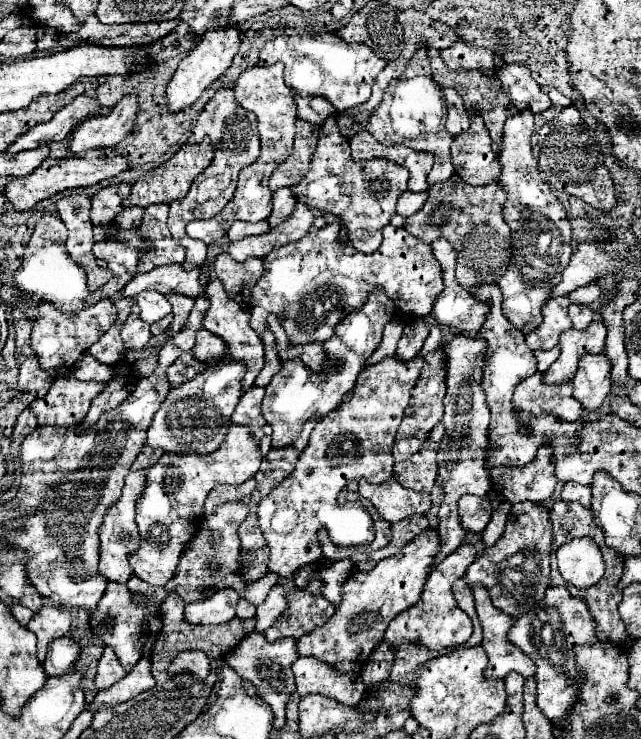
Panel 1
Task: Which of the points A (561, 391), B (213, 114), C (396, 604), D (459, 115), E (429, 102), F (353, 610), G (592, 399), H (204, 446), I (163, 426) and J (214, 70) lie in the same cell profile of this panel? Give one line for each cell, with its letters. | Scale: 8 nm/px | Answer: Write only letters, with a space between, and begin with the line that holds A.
A
B
C F
D
E
G
H I
J

